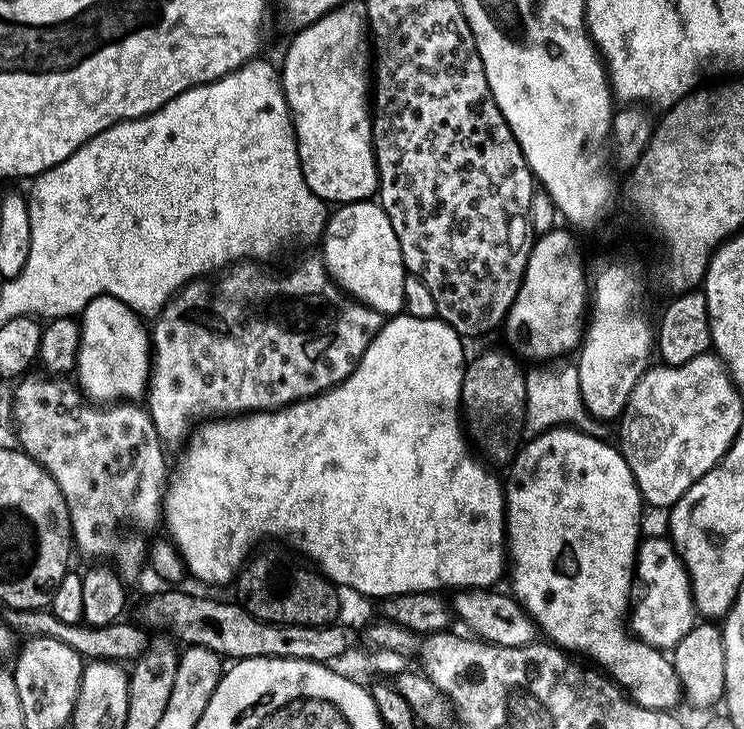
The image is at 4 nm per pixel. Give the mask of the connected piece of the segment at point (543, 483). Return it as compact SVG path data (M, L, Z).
M554 427L540 436L531 437L512 457L510 467L507 469L507 471L509 470L508 480L506 476L506 483L504 484L506 560L510 565L510 580L512 576L510 592L528 612L529 616L532 617L537 629L543 635L545 632L548 635L545 637L555 644L557 648L562 648L565 652L575 654L577 657L587 658L595 667L603 670L621 688L625 689L636 704L657 710L672 710L675 709L676 703L681 703L682 693L678 682L678 674L674 670L671 659L661 649L651 648L646 642L642 642L637 636L632 635L629 625L626 623L626 617L630 612L630 597L634 592L636 551L640 548L642 539L642 533L640 533L642 497L623 451L619 447L611 448L606 441L607 439L598 436L588 436L587 433L581 432L576 427Z

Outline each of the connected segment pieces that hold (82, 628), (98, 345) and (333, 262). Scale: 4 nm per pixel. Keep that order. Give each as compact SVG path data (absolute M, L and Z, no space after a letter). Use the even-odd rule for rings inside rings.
M7 608L3 614L3 623L8 625L13 633L22 634L21 636L26 638L29 636L58 638L88 660L105 659L117 662L135 660L147 650L152 641L147 629L143 627L140 629L136 625L126 622L127 620L119 620L104 627L94 628L92 625L86 625L82 622L79 624L62 622L48 608L34 611ZM128 658L129 660L127 660Z
M113 296L94 298L79 321L80 349L74 376L84 395L93 402L139 401L147 393L152 371L152 341L145 321Z
M356 200L354 203L339 205L329 215L322 230L324 244L320 250L321 257L337 285L349 295L370 305L376 312L383 316L399 315L405 308L406 282L408 282L407 269L404 267L401 246L398 243L398 236L390 218L382 210L380 204L374 200Z

